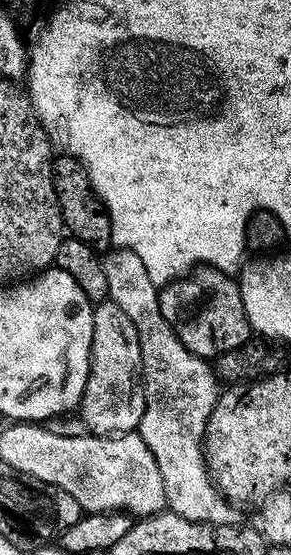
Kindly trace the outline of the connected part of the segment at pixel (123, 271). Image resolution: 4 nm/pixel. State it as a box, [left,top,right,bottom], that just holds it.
[102,248,239,525]

